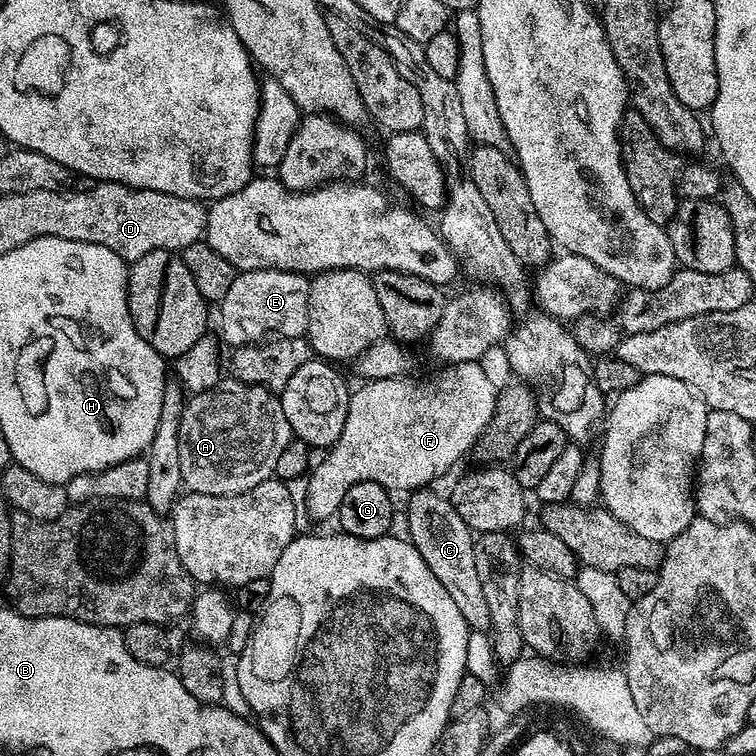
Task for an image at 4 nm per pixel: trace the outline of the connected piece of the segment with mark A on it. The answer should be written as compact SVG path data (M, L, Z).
M235 378L221 379L212 389L193 395L184 405L178 442L178 454L182 458L182 485L197 496L242 494L264 480L273 479L278 457L292 439L292 427L290 422L286 422L286 414L282 414L279 395L262 386L243 384Z

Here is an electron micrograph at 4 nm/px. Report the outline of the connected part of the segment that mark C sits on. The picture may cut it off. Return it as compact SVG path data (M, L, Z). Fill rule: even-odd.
M417 489L409 493L406 506L407 537L422 554L423 561L438 578L438 582L445 587L450 598L457 603L469 629L487 633L491 631L490 606L483 595L482 582L479 581L478 570L475 567L475 535L459 517L451 499L433 490Z

